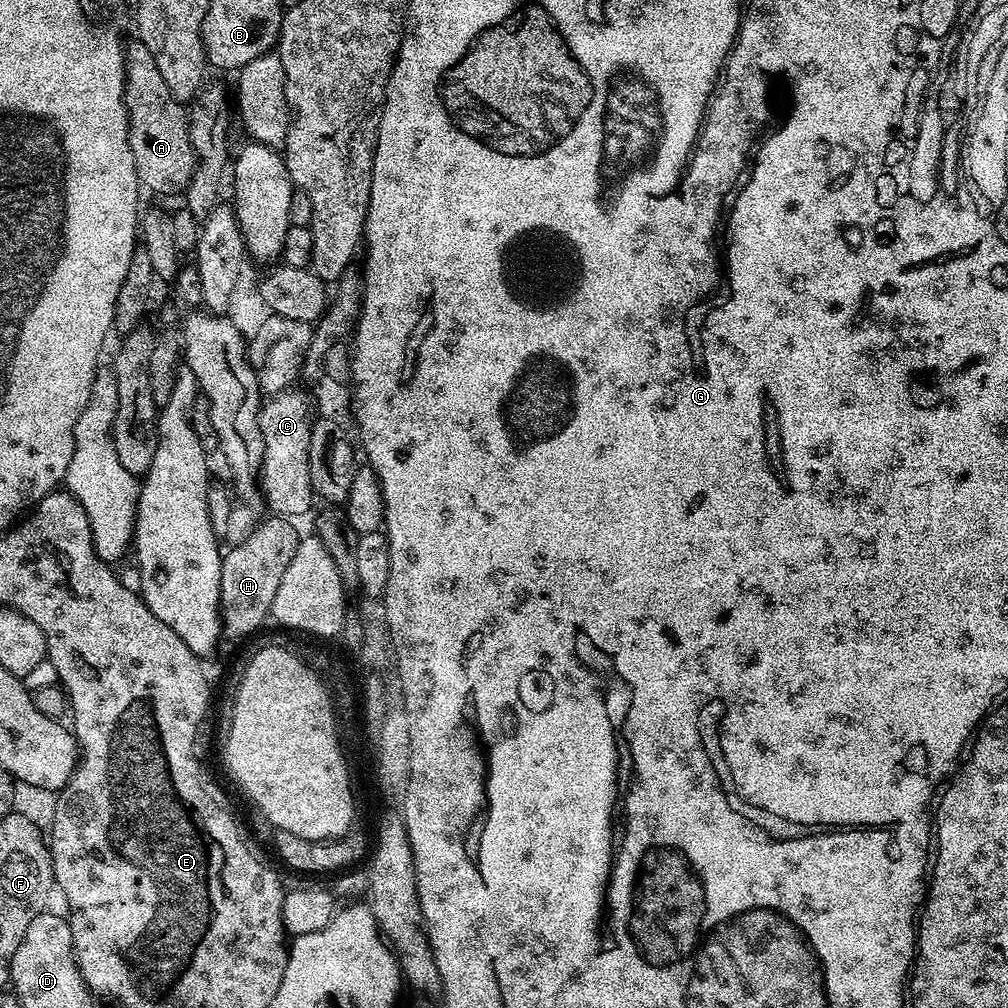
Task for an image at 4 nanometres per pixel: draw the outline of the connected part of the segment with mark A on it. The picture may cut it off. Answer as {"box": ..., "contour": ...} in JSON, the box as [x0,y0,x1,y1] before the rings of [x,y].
{"box":[124,42,197,196],"contour":[[[139,42],[129,43],[126,48],[124,101],[128,111],[128,141],[141,185],[160,196],[183,193],[197,164],[188,129],[189,113],[170,86],[166,86],[158,71],[158,62],[154,62],[154,54]]]}

